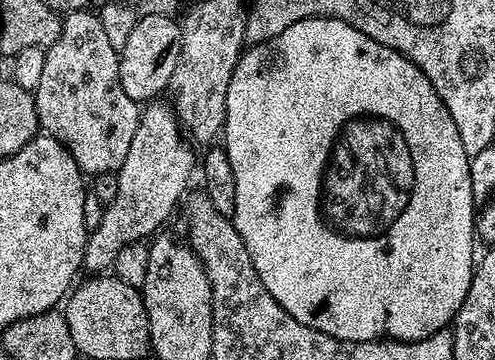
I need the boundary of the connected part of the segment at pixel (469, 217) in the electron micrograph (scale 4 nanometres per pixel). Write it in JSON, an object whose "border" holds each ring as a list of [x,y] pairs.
{"border":[[[310,17],[301,19],[301,23],[293,23],[293,27],[285,27],[281,35],[277,35],[266,45],[253,45],[244,48],[239,54],[239,62],[233,71],[233,79],[229,79],[229,95],[227,96],[227,120],[224,121],[221,130],[222,140],[229,155],[229,163],[233,163],[233,179],[237,179],[237,203],[235,204],[235,216],[233,224],[241,235],[241,243],[245,243],[245,251],[249,251],[249,259],[253,259],[253,267],[257,267],[257,275],[261,275],[261,283],[265,283],[265,291],[297,319],[297,323],[305,323],[305,327],[313,327],[330,337],[344,343],[357,341],[378,341],[390,339],[393,341],[416,341],[425,339],[437,331],[448,328],[454,322],[461,303],[465,303],[465,295],[469,291],[472,272],[477,264],[477,238],[475,235],[475,196],[473,195],[473,183],[471,182],[471,158],[468,157],[465,147],[461,143],[461,135],[457,135],[457,123],[449,115],[445,103],[437,95],[433,83],[423,74],[413,62],[405,55],[393,51],[393,47],[385,47],[385,43],[377,43],[377,39],[369,39],[357,27],[349,27],[341,19],[332,17]]]}

